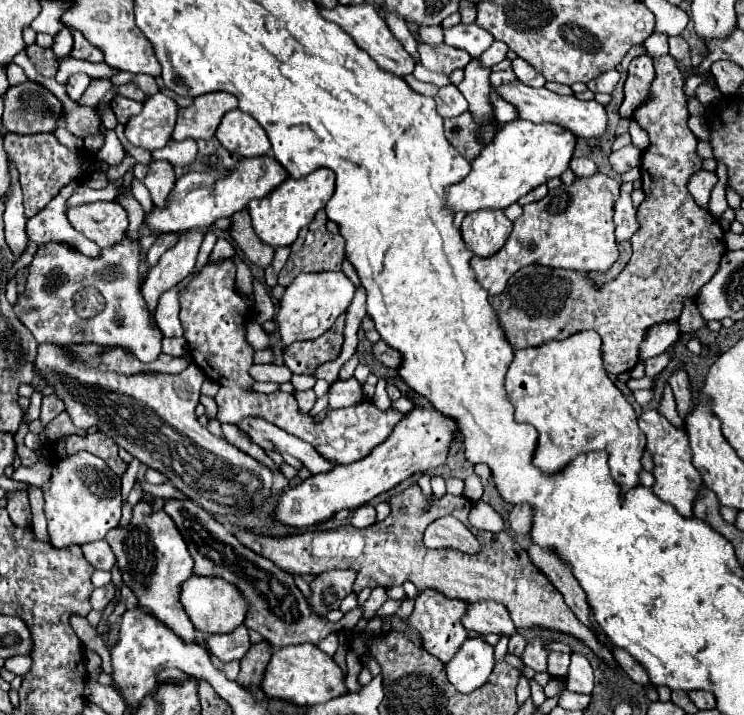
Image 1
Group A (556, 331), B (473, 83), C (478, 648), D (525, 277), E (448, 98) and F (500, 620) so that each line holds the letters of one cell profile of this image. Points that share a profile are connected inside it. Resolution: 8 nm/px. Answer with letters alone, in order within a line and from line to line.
A D
B
C
E
F

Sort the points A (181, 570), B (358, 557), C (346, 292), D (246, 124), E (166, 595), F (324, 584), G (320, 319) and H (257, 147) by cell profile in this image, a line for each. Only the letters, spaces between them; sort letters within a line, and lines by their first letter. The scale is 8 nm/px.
A E
B
C G
D H
F

